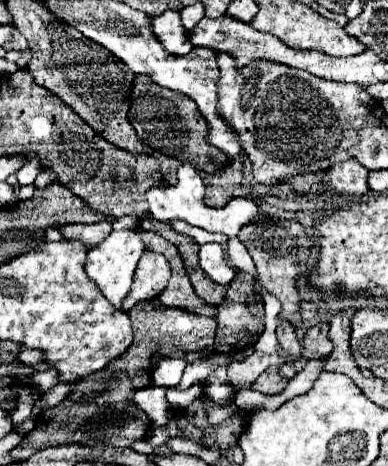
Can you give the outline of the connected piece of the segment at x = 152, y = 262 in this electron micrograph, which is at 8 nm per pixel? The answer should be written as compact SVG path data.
M145 251L139 259L131 291L123 301L123 311L129 311L139 301L155 299L167 287L169 277L171 277L171 269L165 257L153 251Z

